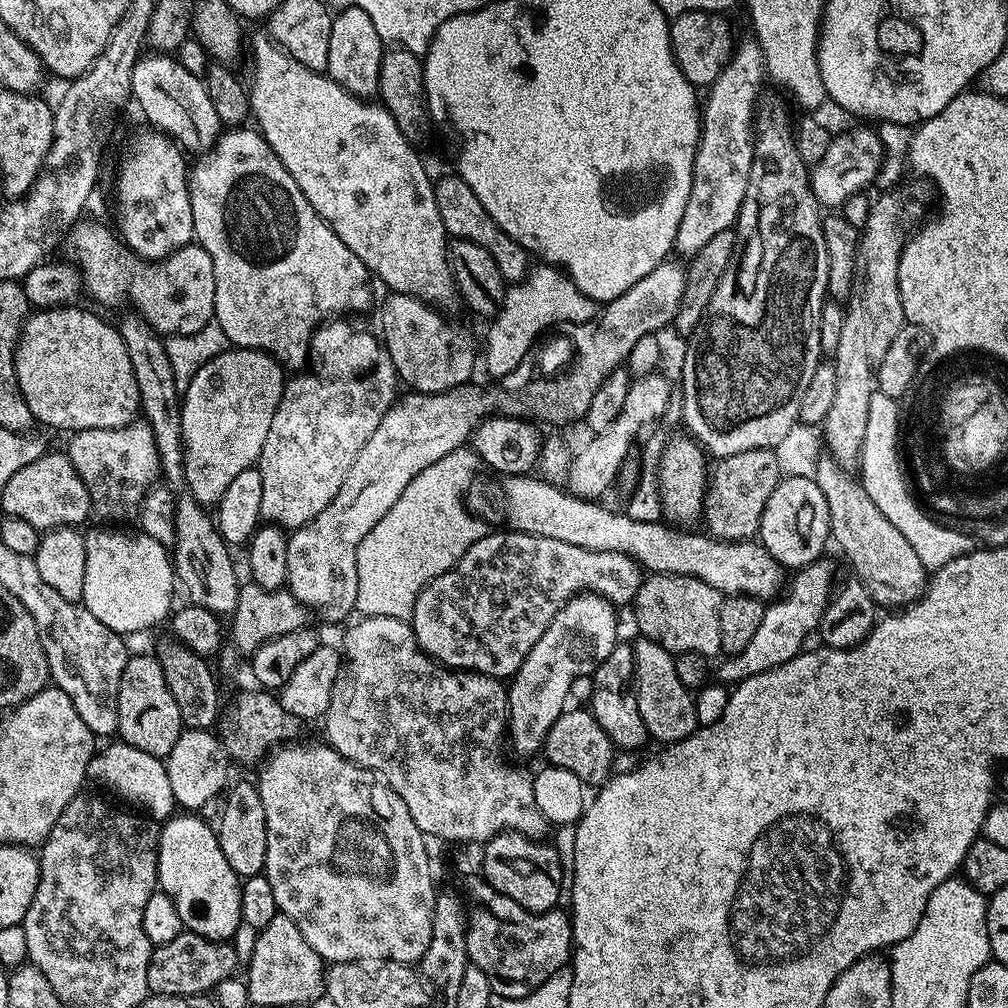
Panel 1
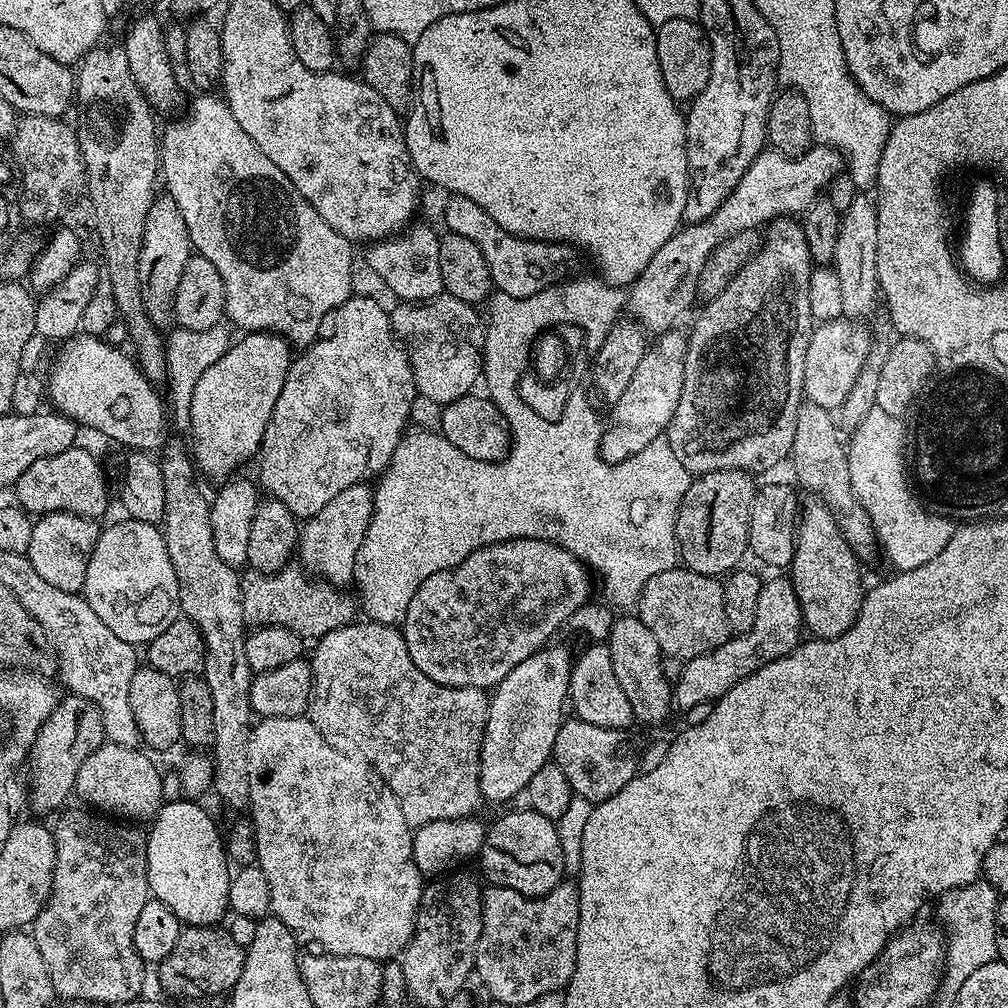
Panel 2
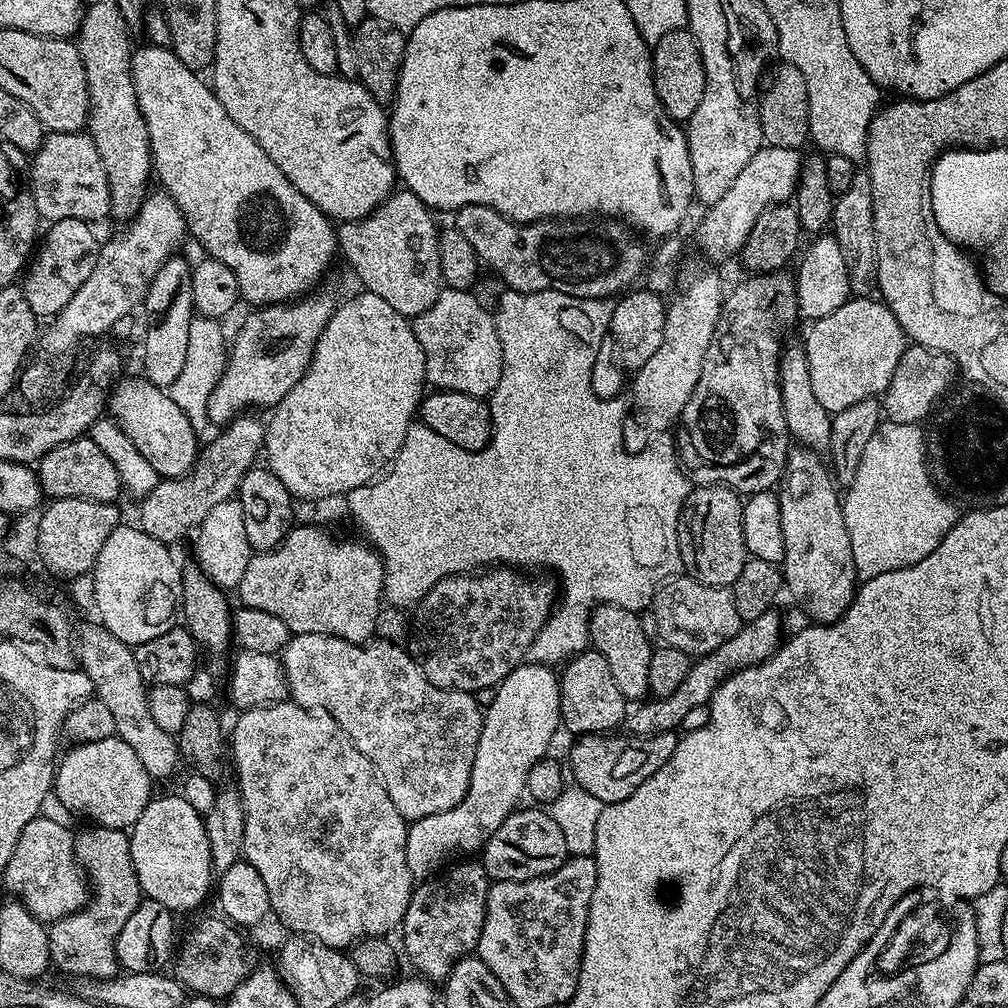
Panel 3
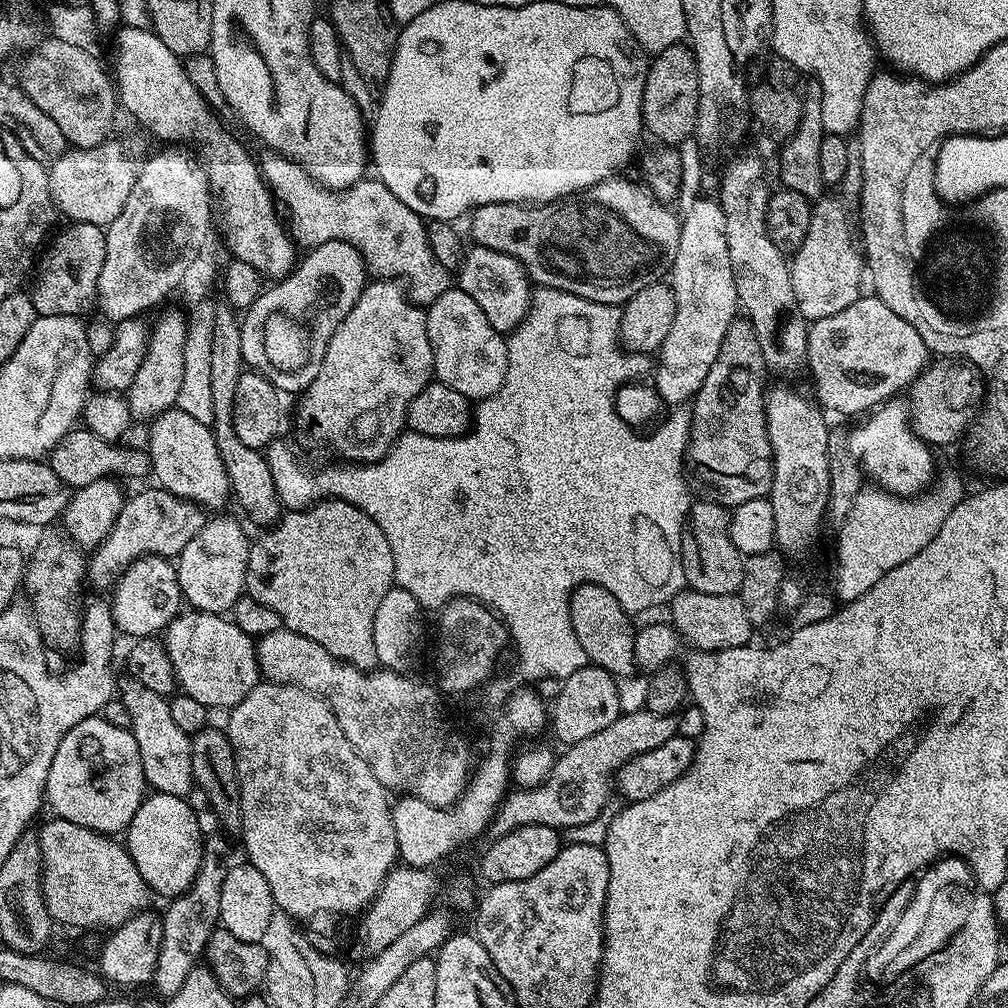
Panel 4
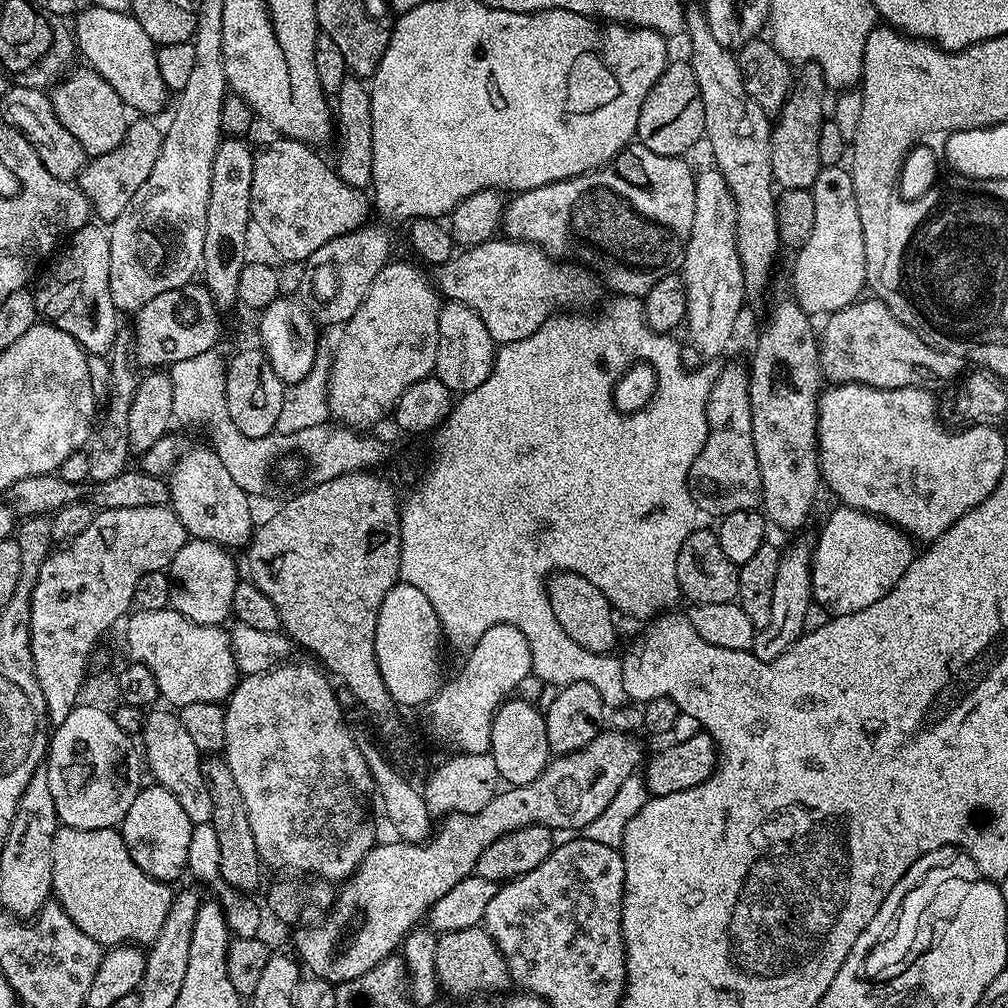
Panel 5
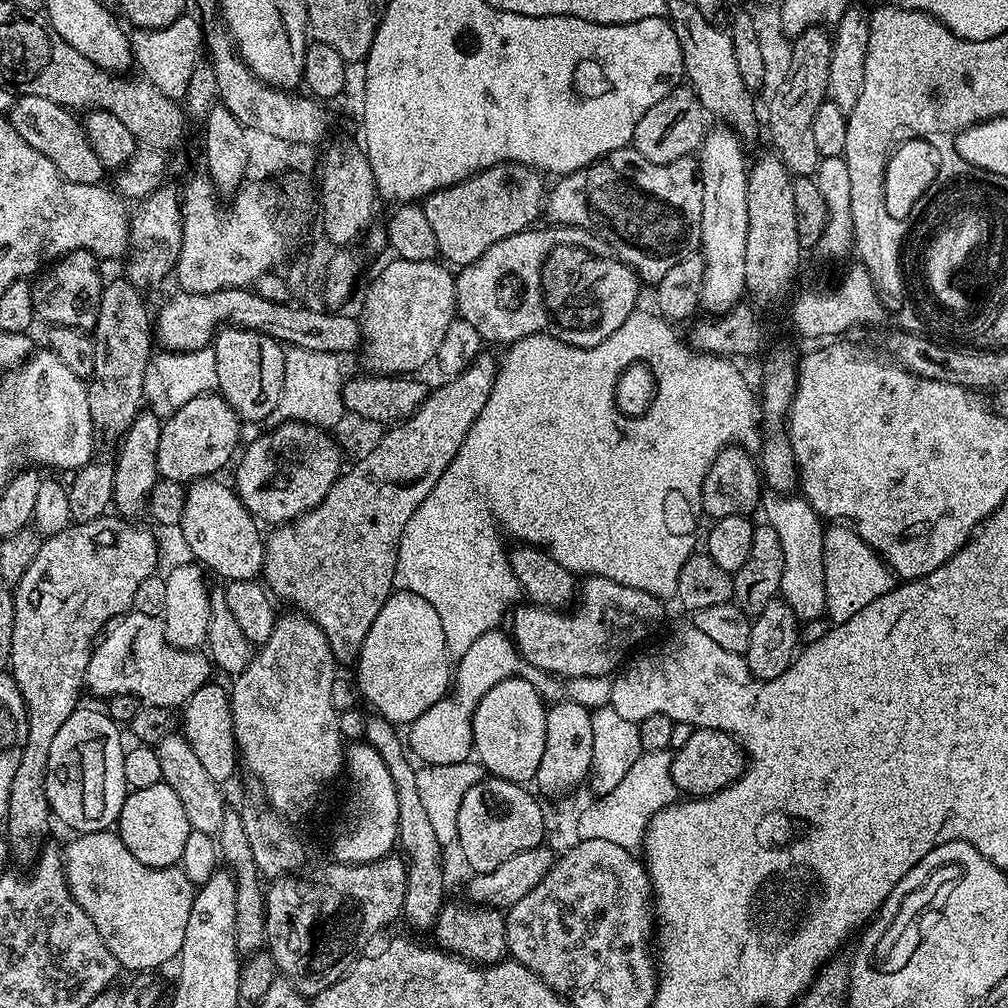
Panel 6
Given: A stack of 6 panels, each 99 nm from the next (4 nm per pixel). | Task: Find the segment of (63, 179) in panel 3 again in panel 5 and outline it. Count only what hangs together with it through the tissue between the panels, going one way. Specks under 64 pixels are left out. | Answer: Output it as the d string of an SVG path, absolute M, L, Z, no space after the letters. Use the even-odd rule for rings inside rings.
M136 118L129 123L128 133L122 143L114 150L101 156L91 157L85 163L78 177L78 187L87 198L91 211L96 212L104 219L111 222L126 210L126 202L134 198L138 186L150 178L150 170L154 170L154 162L158 162L160 147L164 141L161 125L151 124L151 119Z

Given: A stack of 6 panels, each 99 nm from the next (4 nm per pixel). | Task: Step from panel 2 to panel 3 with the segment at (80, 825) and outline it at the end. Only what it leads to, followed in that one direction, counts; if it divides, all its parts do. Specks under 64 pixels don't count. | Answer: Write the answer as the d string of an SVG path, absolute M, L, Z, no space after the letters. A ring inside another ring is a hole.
M84 826L76 837L76 862L91 884L90 899L83 908L56 920L48 928L52 964L75 978L110 979L117 975L116 939L122 926L139 906L142 893L130 854L130 836L122 828Z

